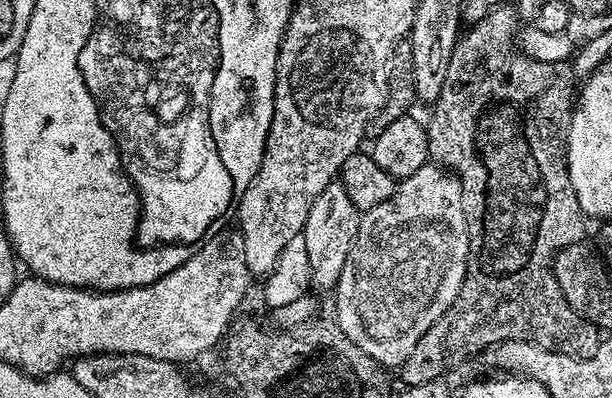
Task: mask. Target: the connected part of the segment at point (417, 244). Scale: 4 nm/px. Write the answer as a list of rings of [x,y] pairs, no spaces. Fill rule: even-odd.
[[[430,162],[419,166],[419,170],[415,170],[415,174],[409,176],[408,183],[413,184],[413,188],[405,188],[409,186],[397,187],[393,196],[387,198],[387,202],[379,202],[379,206],[375,206],[375,210],[362,215],[363,230],[357,231],[357,237],[351,246],[351,254],[347,254],[347,258],[343,262],[343,274],[339,274],[339,282],[335,289],[335,297],[337,296],[335,323],[343,330],[343,334],[347,334],[347,338],[352,344],[359,342],[359,346],[363,346],[363,354],[375,354],[375,357],[381,356],[387,362],[400,362],[401,364],[407,362],[407,358],[411,355],[411,350],[415,350],[419,338],[423,338],[423,334],[427,334],[427,330],[431,330],[431,326],[435,326],[435,322],[439,322],[439,318],[455,302],[465,281],[465,271],[469,261],[469,231],[467,230],[467,220],[463,214],[461,181],[452,171],[442,168],[440,164]]]

